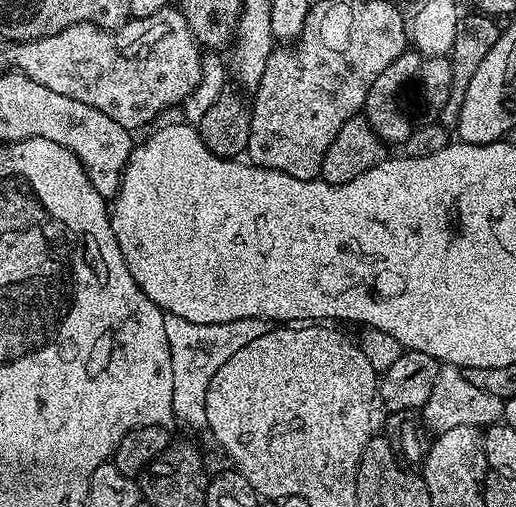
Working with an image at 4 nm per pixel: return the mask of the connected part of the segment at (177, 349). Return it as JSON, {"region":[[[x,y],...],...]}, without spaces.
{"region":[[[165,316],[167,341],[171,349],[171,381],[173,382],[173,413],[176,422],[186,423],[189,427],[205,427],[207,421],[207,389],[211,377],[239,349],[251,345],[251,341],[262,339],[267,330],[264,319],[240,319],[230,323],[192,323],[183,321],[183,317]]]}

